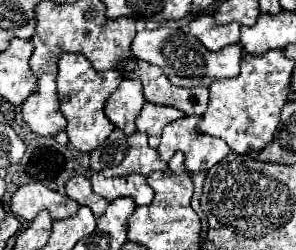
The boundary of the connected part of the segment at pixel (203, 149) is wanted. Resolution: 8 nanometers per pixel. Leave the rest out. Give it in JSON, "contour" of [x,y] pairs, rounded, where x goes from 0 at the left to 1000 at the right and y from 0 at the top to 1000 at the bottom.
{"contour":[[[615,468],[608,484],[561,500],[534,588],[547,644],[568,644],[595,604],[615,604],[635,692],[676,692],[703,684],[777,612],[764,564],[669,532],[662,508],[669,468]]]}

